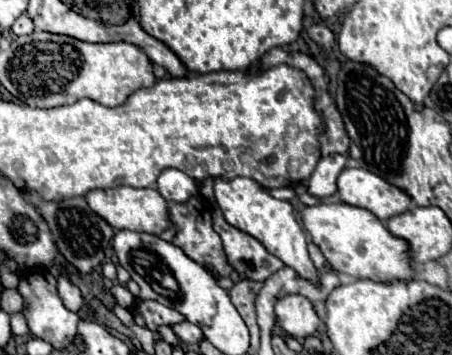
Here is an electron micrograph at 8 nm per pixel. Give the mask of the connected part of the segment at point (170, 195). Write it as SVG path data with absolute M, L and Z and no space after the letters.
M167 168L159 174L157 190L169 202L187 202L199 192L197 182L177 168Z

